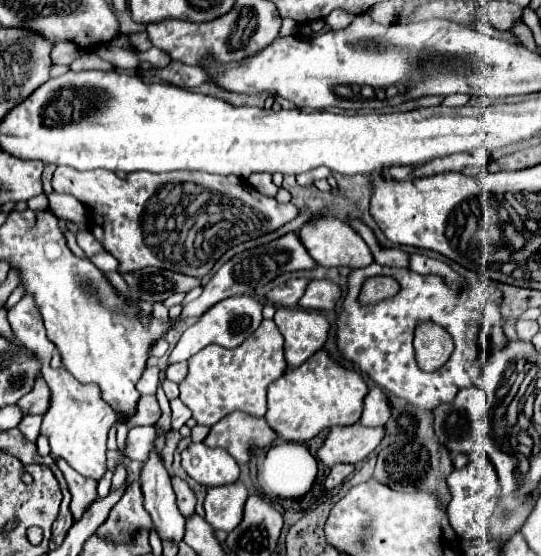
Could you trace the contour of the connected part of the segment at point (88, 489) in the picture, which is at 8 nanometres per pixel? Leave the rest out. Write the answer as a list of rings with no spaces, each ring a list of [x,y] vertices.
[[[57,459],[57,467],[63,471],[65,481],[69,485],[69,493],[73,497],[73,501],[71,501],[73,519],[79,519],[83,515],[83,511],[89,507],[89,503],[97,497],[97,481],[91,477],[83,477],[75,469],[71,469],[67,465],[67,461],[63,461],[63,459]]]

